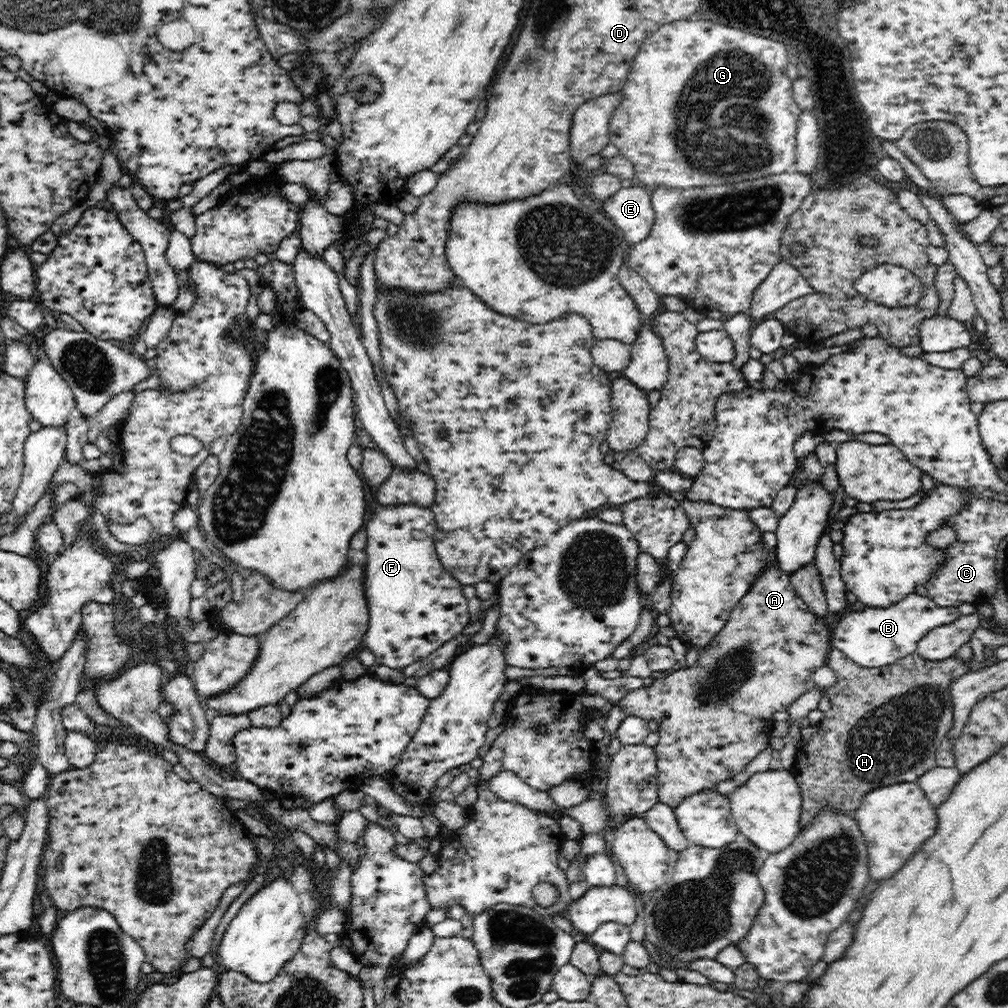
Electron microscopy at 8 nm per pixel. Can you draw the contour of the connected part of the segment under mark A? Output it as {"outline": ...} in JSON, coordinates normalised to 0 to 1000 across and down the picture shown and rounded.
{"outline":[[[765,558],[760,560],[760,565],[748,575],[746,584],[734,596],[733,599],[724,607],[723,615],[718,619],[718,623],[708,631],[708,635],[698,641],[693,647],[693,652],[688,661],[679,661],[674,665],[666,665],[657,675],[649,675],[643,682],[635,682],[622,687],[613,696],[614,700],[619,703],[621,710],[634,710],[640,715],[650,714],[653,716],[653,728],[655,735],[648,742],[651,745],[651,756],[653,768],[650,773],[654,795],[664,798],[666,801],[673,800],[681,790],[694,786],[698,783],[708,781],[716,774],[728,772],[730,768],[736,766],[743,756],[746,756],[765,734],[765,721],[767,719],[766,708],[768,706],[782,704],[784,698],[796,688],[806,685],[809,681],[807,669],[811,663],[820,659],[820,653],[824,646],[824,629],[819,623],[817,614],[806,608],[797,594],[789,587],[788,580],[785,578],[784,569],[774,566],[770,561]]]}

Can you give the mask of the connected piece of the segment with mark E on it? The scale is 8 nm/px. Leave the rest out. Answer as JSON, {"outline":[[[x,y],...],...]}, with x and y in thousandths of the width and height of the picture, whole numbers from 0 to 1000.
{"outline":[[[630,184],[617,186],[594,205],[613,226],[621,244],[637,240],[647,228],[649,207],[644,188]]]}

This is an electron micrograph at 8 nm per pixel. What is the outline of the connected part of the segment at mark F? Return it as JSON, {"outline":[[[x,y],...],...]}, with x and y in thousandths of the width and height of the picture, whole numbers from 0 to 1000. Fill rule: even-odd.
{"outline":[[[403,500],[395,503],[382,504],[381,502],[376,501],[372,504],[371,512],[367,512],[367,516],[363,518],[363,521],[360,524],[365,531],[364,540],[361,544],[364,550],[364,558],[361,562],[362,568],[360,569],[360,576],[366,605],[365,625],[360,631],[360,634],[361,639],[364,641],[363,643],[366,643],[371,648],[372,657],[381,659],[381,661],[385,661],[385,663],[397,663],[397,665],[399,665],[406,659],[409,659],[418,653],[423,653],[426,649],[435,645],[438,639],[442,639],[444,635],[448,635],[448,633],[452,633],[452,631],[458,629],[458,625],[460,625],[462,621],[465,621],[464,617],[466,617],[466,610],[464,610],[464,595],[459,589],[459,579],[456,579],[456,577],[454,577],[454,575],[440,563],[432,545],[431,530],[434,528],[432,519],[431,509],[427,503],[421,504],[420,502]]]}

